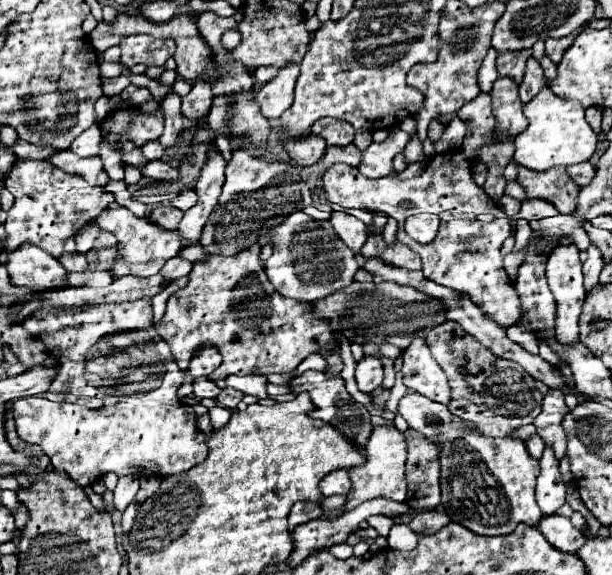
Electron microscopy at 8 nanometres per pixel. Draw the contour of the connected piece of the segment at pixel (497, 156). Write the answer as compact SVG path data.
M480 94L476 100L472 100L472 104L466 104L464 108L460 108L458 112L458 118L464 120L468 126L468 132L466 132L466 142L462 146L462 152L464 154L474 154L478 156L478 160L482 160L486 166L488 166L488 178L486 178L486 184L484 184L484 190L490 194L490 198L494 202L498 202L504 194L504 188L506 188L506 178L504 178L504 168L508 166L508 162L512 160L512 140L504 140L504 142L494 142L494 126L496 126L496 120L494 120L494 114L492 114L492 96L490 94Z

